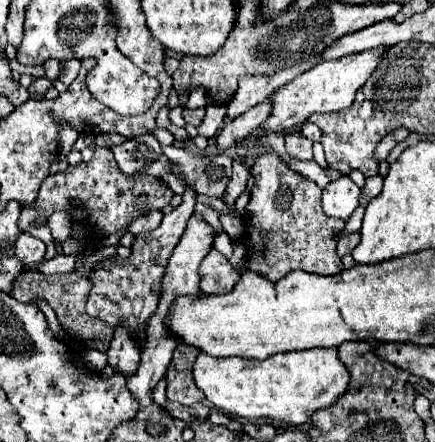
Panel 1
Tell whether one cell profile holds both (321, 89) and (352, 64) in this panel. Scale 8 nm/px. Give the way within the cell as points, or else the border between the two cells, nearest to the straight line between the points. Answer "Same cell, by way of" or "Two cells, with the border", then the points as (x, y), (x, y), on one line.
Same cell, by way of (322, 93)

